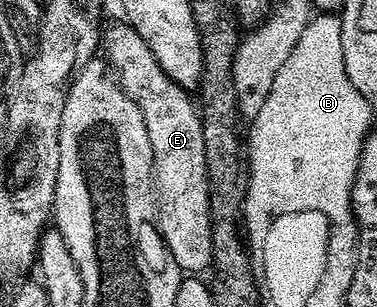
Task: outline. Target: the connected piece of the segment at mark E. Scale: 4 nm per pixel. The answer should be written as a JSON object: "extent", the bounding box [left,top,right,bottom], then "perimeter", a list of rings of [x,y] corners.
{"extent":[104,21,214,273],"perimeter":[[[119,21],[115,27],[105,28],[104,31],[104,58],[115,72],[122,71],[120,74],[120,82],[128,93],[128,97],[132,97],[132,101],[136,101],[140,105],[140,109],[144,113],[144,121],[148,125],[148,141],[152,141],[152,157],[154,158],[154,190],[156,192],[156,226],[162,240],[165,241],[166,247],[172,253],[172,257],[176,257],[176,265],[182,268],[186,273],[202,273],[202,270],[209,268],[214,262],[214,253],[212,251],[212,224],[210,223],[210,194],[208,193],[208,173],[206,172],[206,158],[204,157],[204,133],[202,132],[202,117],[199,108],[196,106],[195,100],[191,98],[188,92],[180,86],[176,81],[172,81],[168,77],[168,73],[164,73],[164,69],[160,69],[160,63],[156,61],[156,57],[152,57],[152,49],[148,49],[148,45],[144,41],[144,37],[140,37],[140,33],[136,33],[125,21]]]}

